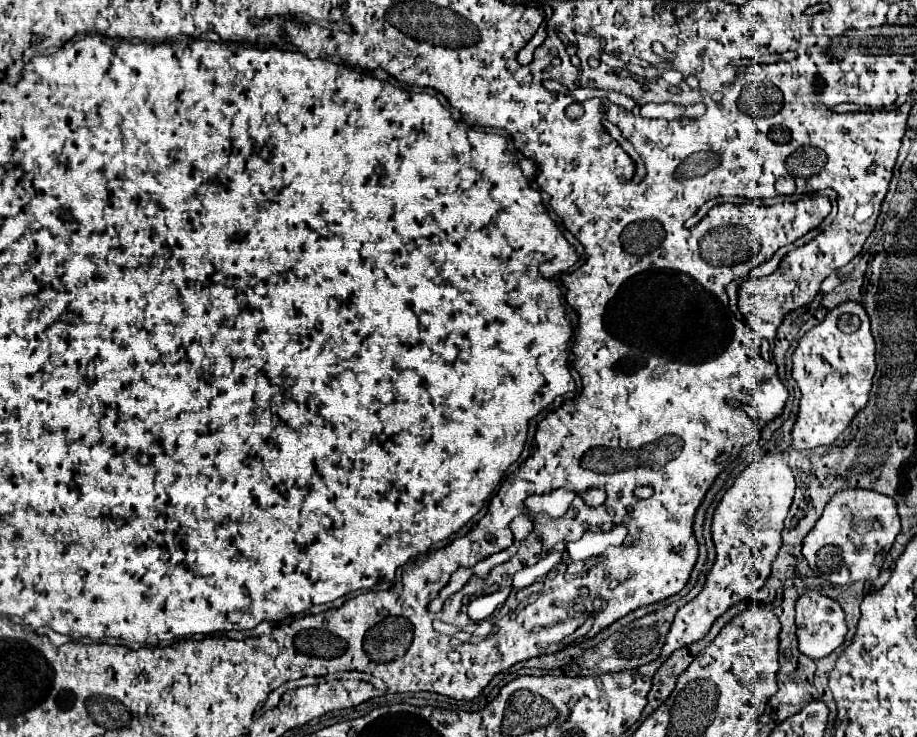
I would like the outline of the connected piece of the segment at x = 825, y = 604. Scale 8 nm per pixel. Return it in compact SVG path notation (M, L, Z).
M809 589L797 599L795 610L796 635L799 637L799 651L801 653L805 653L811 659L823 659L843 643L848 629L845 613L835 599L823 595L815 589Z

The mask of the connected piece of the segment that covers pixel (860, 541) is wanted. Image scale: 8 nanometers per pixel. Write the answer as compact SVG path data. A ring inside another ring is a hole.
M847 489L825 505L823 515L802 542L802 554L815 575L829 583L853 583L877 579L885 555L889 553L897 533L901 531L897 505L891 497L867 491Z

